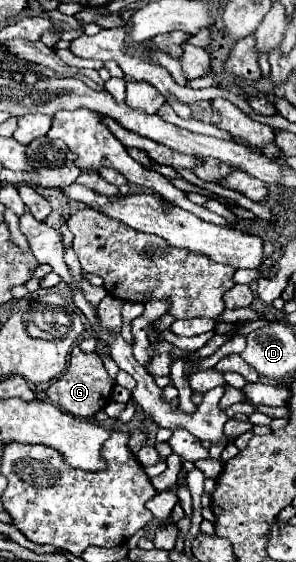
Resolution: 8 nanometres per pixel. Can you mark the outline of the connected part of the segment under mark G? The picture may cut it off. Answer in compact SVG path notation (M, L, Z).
M74 346L70 352L68 368L60 378L52 382L52 386L46 390L46 396L64 412L76 418L92 418L98 410L106 408L112 396L112 388L114 388L114 380L108 376L100 356L96 352L82 352L78 346Z

